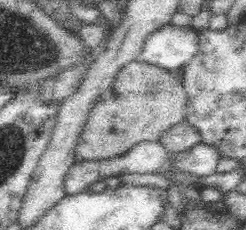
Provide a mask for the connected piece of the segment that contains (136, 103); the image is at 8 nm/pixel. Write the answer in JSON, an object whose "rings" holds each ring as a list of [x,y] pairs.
{"rings":[[[139,60],[125,64],[112,86],[92,107],[74,161],[109,158],[124,153],[139,141],[158,140],[164,130],[185,120],[187,103],[180,73]]]}

